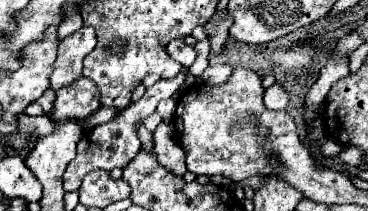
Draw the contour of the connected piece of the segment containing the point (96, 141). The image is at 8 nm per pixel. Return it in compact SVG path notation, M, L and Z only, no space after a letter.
M180 72L176 78L170 78L170 80L158 80L152 88L146 90L146 94L138 100L138 102L132 102L128 108L120 110L114 120L106 122L106 124L100 124L100 126L94 126L90 130L84 132L84 136L80 138L78 142L78 152L76 152L76 158L68 164L66 172L64 172L64 190L66 192L72 192L72 190L78 190L84 176L92 170L112 170L112 168L126 168L134 156L140 152L140 140L138 140L138 128L144 124L144 120L156 112L156 106L160 100L168 100L176 94L176 90L180 90L180 86L184 84L184 72Z

